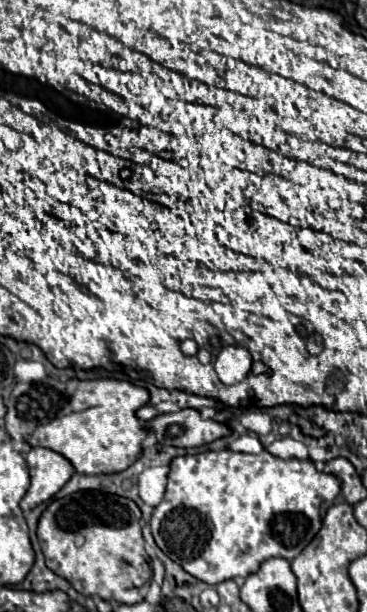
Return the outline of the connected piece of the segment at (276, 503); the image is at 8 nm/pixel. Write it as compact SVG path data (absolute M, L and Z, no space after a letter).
M266 449L258 455L224 451L206 451L198 455L176 457L170 463L164 499L152 513L152 535L156 545L196 579L216 585L234 577L248 577L258 571L260 563L270 557L292 561L314 539L322 527L324 511L336 503L342 483L334 475L316 471L310 459L280 459Z

